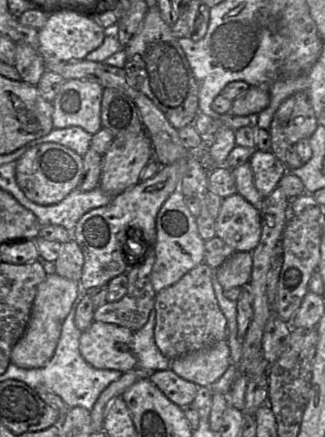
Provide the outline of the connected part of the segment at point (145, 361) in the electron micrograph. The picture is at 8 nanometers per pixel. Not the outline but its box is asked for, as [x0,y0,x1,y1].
[130,311,172,371]

